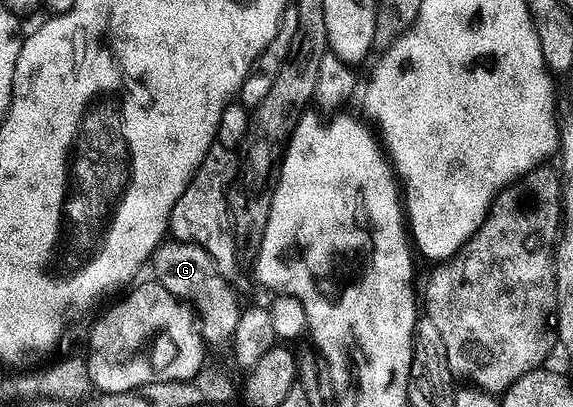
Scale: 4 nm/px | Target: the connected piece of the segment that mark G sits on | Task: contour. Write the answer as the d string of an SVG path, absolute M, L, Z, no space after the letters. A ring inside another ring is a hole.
M165 241L157 247L150 260L151 278L161 283L174 297L184 300L198 316L198 326L205 344L224 344L231 340L238 325L242 303L236 300L233 284L210 261L210 257L198 245L179 241Z

